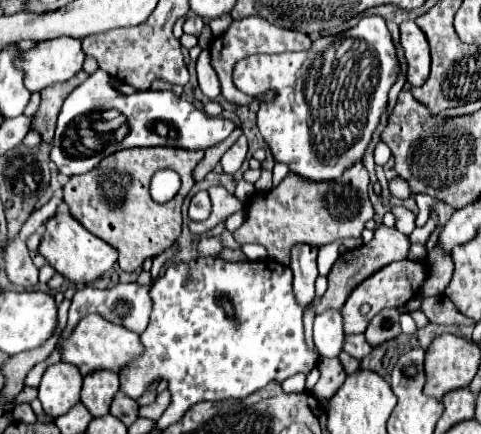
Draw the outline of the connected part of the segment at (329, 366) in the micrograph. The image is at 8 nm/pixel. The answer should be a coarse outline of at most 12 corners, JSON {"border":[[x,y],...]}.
{"border":[[320,359],[316,397],[330,399],[346,379],[340,359]]}

